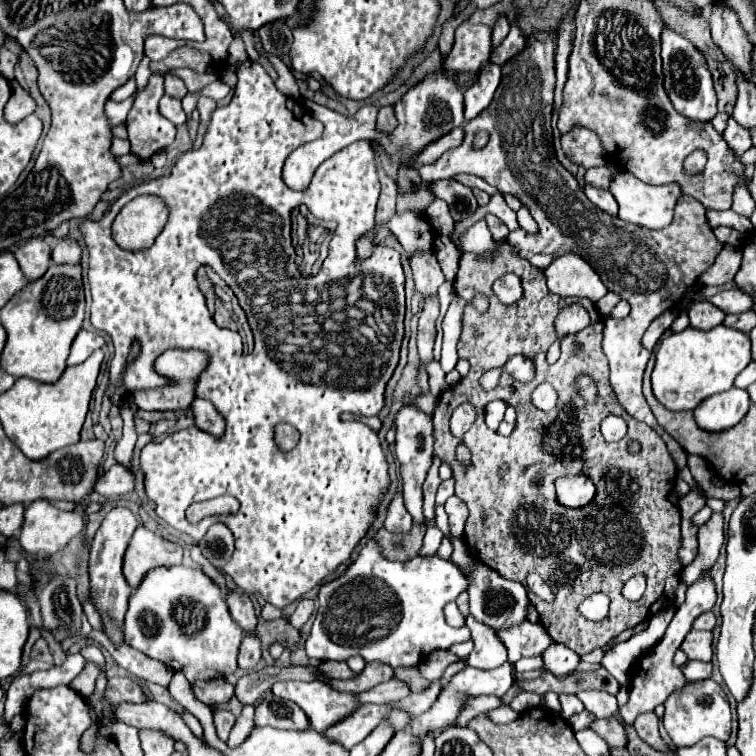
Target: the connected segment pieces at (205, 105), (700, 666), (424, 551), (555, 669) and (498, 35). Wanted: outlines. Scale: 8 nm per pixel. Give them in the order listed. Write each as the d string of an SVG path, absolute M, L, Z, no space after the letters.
M199 98L197 110L199 110L199 114L201 114L201 122L203 122L203 128L207 126L207 122L209 122L209 114L213 112L213 108L215 108L215 100L211 100L211 98Z
M685 662L681 666L681 672L685 674L687 682L697 682L697 680L707 680L711 678L711 664L707 662Z
M427 526L427 532L425 532L425 540L423 540L423 548L421 548L421 556L431 556L437 552L439 544L441 544L441 538L443 538L443 532L439 530L439 526Z
M551 644L543 652L543 660L545 660L545 670L553 672L555 676L571 674L581 664L581 656L563 644Z
M499 14L495 26L493 26L493 46L501 42L503 36L507 36L509 32L509 20L507 20L507 14Z

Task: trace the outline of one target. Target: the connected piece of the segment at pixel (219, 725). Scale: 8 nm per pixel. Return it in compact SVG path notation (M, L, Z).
M217 710L213 714L213 720L215 720L215 728L217 728L217 736L221 740L227 740L229 738L229 732L235 724L235 716L229 712L229 710Z

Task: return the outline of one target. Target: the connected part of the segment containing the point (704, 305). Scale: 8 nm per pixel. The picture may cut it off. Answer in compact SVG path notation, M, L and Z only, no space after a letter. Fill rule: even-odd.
M697 300L689 308L689 318L691 318L693 328L709 330L723 322L725 312L721 312L719 308L713 308L713 304L709 304L709 300Z

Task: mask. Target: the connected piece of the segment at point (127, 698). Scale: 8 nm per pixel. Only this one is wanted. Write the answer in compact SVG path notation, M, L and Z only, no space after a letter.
M109 678L105 694L115 704L121 704L121 702L133 702L133 704L135 702L139 702L139 704L149 702L143 688L137 682L133 682L131 678Z

